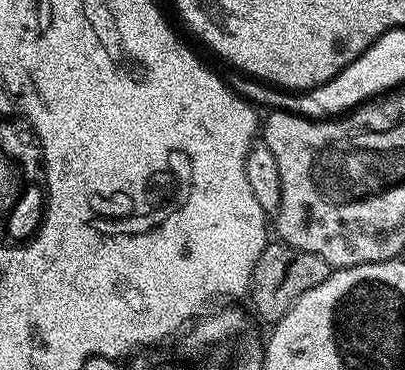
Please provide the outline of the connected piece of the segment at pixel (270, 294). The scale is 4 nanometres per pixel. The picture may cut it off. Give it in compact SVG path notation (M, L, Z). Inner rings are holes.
M282 242L268 243L267 248L257 258L257 266L253 266L253 278L249 289L249 301L255 307L255 312L267 323L273 326L305 294L305 290L313 290L313 286L321 286L325 278L331 275L333 269L325 262L325 258L317 258L317 254L309 254L305 250L297 250Z

